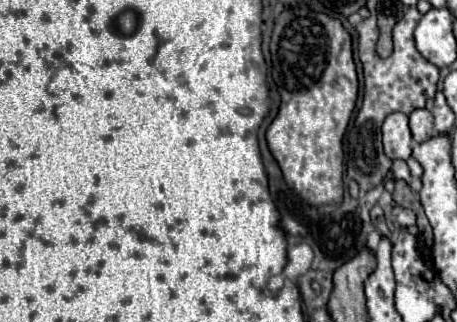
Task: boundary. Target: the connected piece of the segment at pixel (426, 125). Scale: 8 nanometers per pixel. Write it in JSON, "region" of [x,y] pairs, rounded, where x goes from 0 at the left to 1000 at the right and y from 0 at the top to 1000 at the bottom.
{"region":[[[910,339],[897,357],[897,407],[910,444],[928,444],[950,419],[950,370],[937,339]]]}

